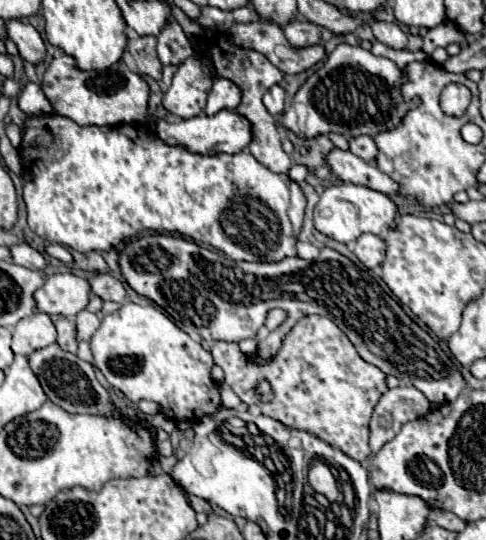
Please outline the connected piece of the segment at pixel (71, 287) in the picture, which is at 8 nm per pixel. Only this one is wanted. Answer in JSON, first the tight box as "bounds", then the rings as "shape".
{"bounds":[34,274,90,316],"shape":[[[54,274],[34,292],[36,312],[48,316],[74,316],[86,308],[90,298],[88,280],[74,274]]]}

